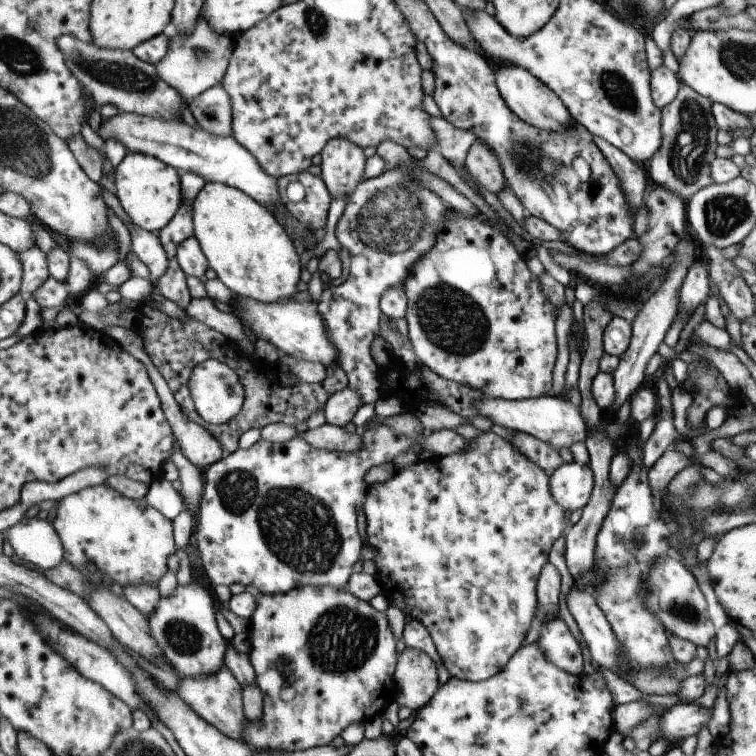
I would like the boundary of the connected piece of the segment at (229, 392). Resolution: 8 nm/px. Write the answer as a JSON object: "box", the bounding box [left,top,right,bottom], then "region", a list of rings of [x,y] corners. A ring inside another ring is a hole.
{"box":[190,359,246,424],"region":[[[207,359],[196,366],[190,386],[196,408],[208,423],[225,424],[232,421],[244,409],[246,392],[241,377],[234,368],[219,359]]]}

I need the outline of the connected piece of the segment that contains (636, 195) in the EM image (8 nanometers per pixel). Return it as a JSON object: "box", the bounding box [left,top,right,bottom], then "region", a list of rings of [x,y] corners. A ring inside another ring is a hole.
{"box":[594,136,650,214],"region":[[[600,136],[594,138],[597,146],[600,146],[616,173],[620,175],[621,184],[625,194],[628,195],[629,206],[633,207],[633,214],[637,214],[639,208],[643,207],[645,195],[650,187],[644,166],[633,162],[623,150],[613,146],[604,138]]]}

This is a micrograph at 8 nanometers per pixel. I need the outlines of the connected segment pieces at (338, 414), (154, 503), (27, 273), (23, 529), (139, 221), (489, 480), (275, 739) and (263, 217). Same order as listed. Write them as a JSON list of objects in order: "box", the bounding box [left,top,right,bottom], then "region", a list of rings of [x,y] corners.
[{"box":[324,387,363,428],"region":[[[349,387],[343,392],[333,394],[324,408],[326,422],[337,428],[344,428],[346,424],[353,422],[355,412],[363,405],[363,400],[359,396],[361,394],[357,390]]]},{"box":[144,479,185,520],"region":[[[167,479],[154,482],[144,499],[147,500],[151,508],[157,508],[172,520],[178,517],[185,508],[183,496],[173,488],[173,484]]]},{"box":[20,246,50,298],"region":[[[31,246],[27,252],[21,253],[24,275],[20,293],[24,297],[28,298],[30,295],[33,295],[33,292],[36,292],[50,277],[47,255],[37,246]]]},{"box":[5,518,65,572],"region":[[[25,518],[13,528],[7,529],[5,538],[15,548],[18,559],[43,572],[53,570],[65,561],[63,541],[47,519]]]},{"box":[114,153,184,233],"region":[[[127,153],[114,172],[116,198],[132,222],[147,232],[160,233],[167,228],[184,204],[181,173],[160,158],[143,153]]]},{"box":[363,429,569,681],"region":[[[493,429],[483,431],[471,443],[471,448],[451,457],[431,456],[429,460],[417,460],[411,466],[397,469],[395,476],[383,483],[372,484],[363,506],[366,517],[364,544],[375,549],[373,560],[377,564],[377,577],[388,602],[397,606],[404,615],[421,620],[431,634],[443,665],[450,676],[468,681],[484,681],[506,668],[516,652],[523,647],[529,630],[535,625],[537,614],[537,580],[541,578],[543,566],[549,562],[549,552],[557,538],[569,528],[565,510],[553,498],[551,476],[537,463],[529,460],[517,446],[505,440]]]},{"box":[245,586,400,752],"region":[[[301,586],[285,594],[265,594],[257,602],[257,610],[249,620],[249,633],[251,639],[250,661],[256,670],[258,685],[264,696],[263,720],[261,722],[245,722],[245,743],[253,750],[287,750],[287,752],[303,751],[313,747],[329,746],[333,738],[342,734],[355,723],[366,723],[373,720],[377,714],[383,714],[391,702],[395,702],[395,668],[400,661],[397,652],[397,638],[391,630],[391,624],[384,612],[375,610],[369,601],[365,602],[351,594],[348,589],[337,590],[333,586]]]},{"box":[194,182,301,304],"region":[[[209,182],[194,200],[195,236],[210,268],[240,296],[287,304],[301,281],[300,252],[280,220],[252,195],[221,182]]]}]

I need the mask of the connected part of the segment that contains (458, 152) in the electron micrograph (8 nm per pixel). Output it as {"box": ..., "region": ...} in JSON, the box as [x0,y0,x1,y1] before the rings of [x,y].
{"box":[431,118,477,177],"region":[[[431,118],[431,126],[437,136],[437,144],[433,150],[441,152],[457,168],[461,177],[465,176],[465,160],[469,148],[477,140],[477,134],[473,130],[457,128],[445,118]]]}

